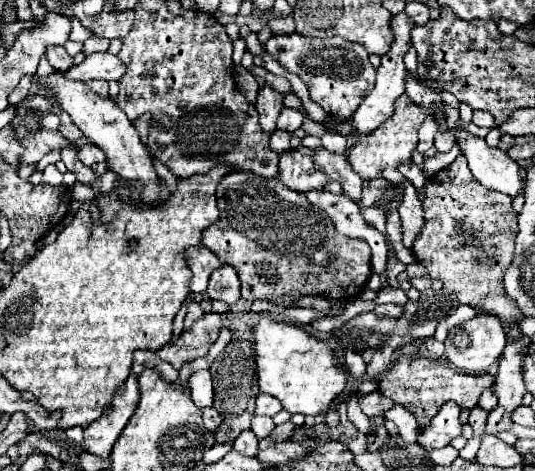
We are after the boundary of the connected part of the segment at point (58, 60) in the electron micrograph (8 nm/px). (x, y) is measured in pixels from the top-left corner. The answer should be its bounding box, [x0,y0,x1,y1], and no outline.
[45,46,73,72]

